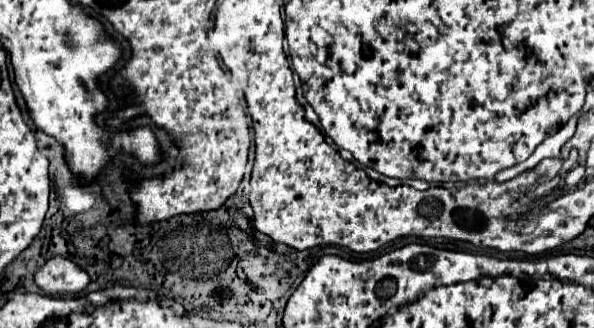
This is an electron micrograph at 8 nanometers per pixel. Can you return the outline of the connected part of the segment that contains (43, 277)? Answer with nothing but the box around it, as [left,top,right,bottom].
[36,257,90,295]

